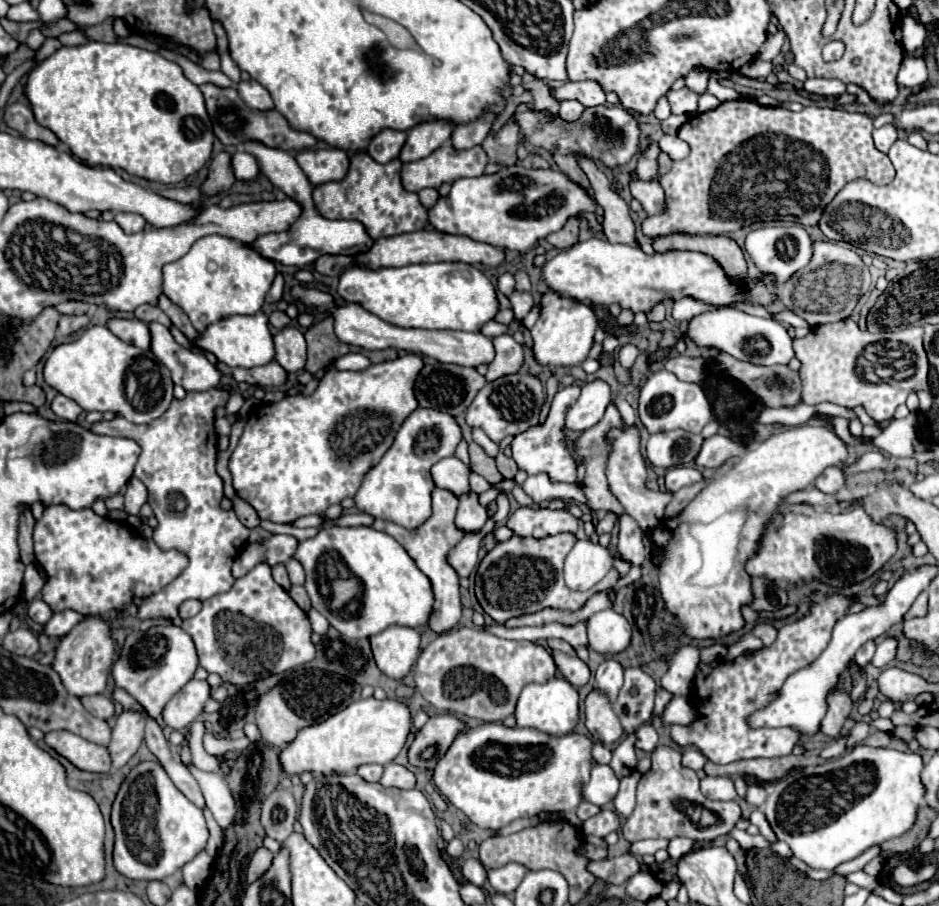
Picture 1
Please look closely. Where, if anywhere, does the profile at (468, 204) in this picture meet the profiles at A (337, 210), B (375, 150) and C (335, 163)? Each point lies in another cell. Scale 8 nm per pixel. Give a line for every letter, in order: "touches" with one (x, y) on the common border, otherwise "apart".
A: touches (427, 216)
B: apart
C: apart

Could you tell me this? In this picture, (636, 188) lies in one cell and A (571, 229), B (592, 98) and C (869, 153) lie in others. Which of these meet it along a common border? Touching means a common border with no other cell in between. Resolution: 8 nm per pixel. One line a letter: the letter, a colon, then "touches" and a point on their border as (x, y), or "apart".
A: apart
B: apart
C: touches (665, 201)

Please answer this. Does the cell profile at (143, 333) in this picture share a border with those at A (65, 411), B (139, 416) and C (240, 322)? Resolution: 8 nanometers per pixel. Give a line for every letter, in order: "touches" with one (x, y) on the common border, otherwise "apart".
A: apart
B: touches (126, 341)
C: apart

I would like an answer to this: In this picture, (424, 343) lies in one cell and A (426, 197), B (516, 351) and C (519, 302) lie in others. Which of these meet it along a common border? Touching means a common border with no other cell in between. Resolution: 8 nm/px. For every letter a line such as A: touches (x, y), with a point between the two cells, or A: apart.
A: apart
B: touches (494, 351)
C: apart

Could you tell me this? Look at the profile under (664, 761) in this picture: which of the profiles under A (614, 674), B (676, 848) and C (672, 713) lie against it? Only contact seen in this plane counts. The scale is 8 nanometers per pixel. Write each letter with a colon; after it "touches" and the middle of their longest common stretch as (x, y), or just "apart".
A: apart
B: touches (686, 837)
C: apart

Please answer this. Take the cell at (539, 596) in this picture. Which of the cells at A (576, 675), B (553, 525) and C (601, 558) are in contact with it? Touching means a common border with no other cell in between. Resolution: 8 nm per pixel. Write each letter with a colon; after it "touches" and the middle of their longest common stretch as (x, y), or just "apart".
A: apart
B: touches (544, 535)
C: touches (564, 577)

